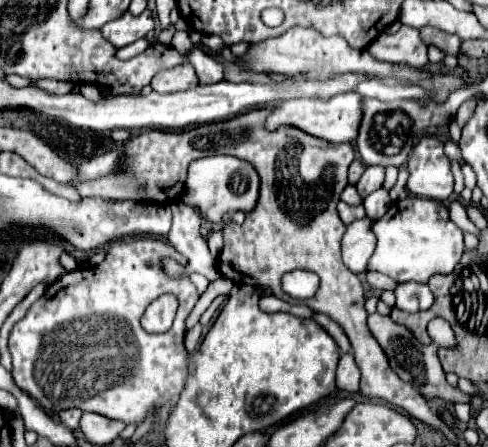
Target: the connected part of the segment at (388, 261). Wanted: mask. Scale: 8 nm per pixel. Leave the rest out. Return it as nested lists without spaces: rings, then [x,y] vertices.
[[[409,195],[391,203],[389,211],[373,223],[373,233],[377,235],[377,247],[367,269],[385,273],[399,283],[427,283],[433,275],[451,273],[461,253],[465,253],[463,231],[449,219],[449,209],[439,201],[425,201],[423,197]]]

